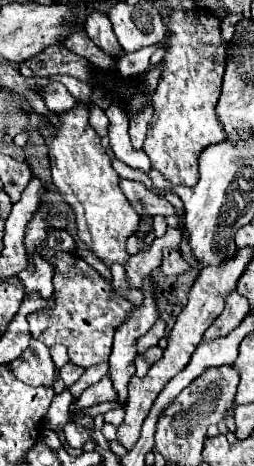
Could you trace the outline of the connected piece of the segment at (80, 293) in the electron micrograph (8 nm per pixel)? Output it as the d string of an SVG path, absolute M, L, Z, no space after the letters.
M43 251L45 259L54 266L53 285L55 285L55 309L45 309L29 317L33 339L43 341L45 345L61 343L69 351L69 361L79 367L91 367L97 363L107 363L111 355L113 333L123 325L129 313L135 309L123 295L117 295L113 285L105 281L89 263L79 255L67 251Z

